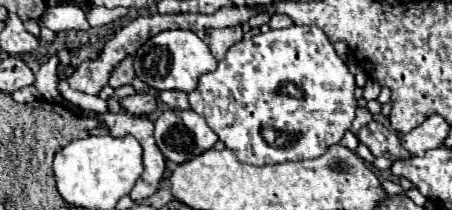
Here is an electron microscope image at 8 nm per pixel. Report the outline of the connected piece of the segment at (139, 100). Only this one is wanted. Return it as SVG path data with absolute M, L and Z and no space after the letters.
M135 93L131 97L125 97L121 99L121 105L131 115L143 115L143 113L151 113L157 109L157 101L149 93Z

